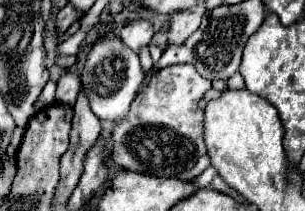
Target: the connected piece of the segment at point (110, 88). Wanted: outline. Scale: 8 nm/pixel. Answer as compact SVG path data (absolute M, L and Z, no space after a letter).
M107 35L93 45L81 73L83 91L89 97L91 109L99 119L105 119L105 121L121 121L129 115L129 107L137 97L137 91L143 79L145 75L141 71L139 57L129 47L125 47L117 35L115 37Z

